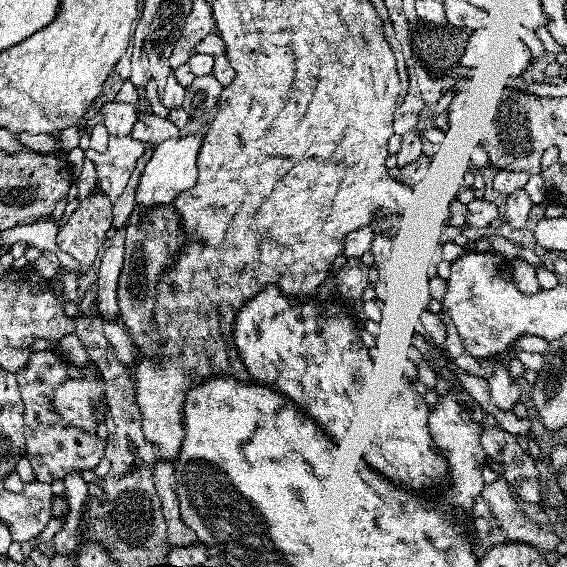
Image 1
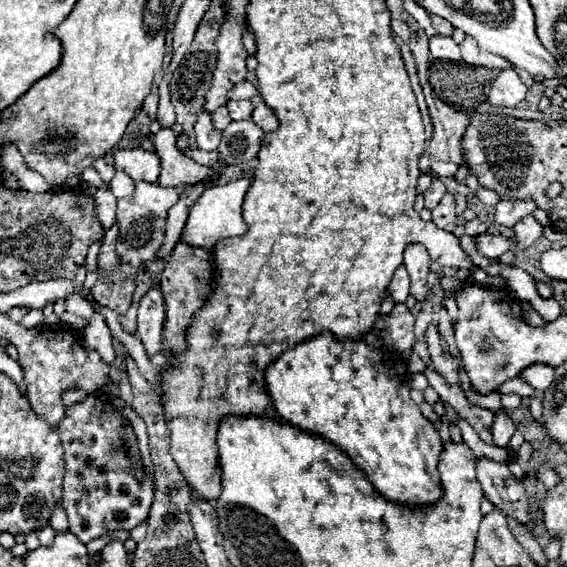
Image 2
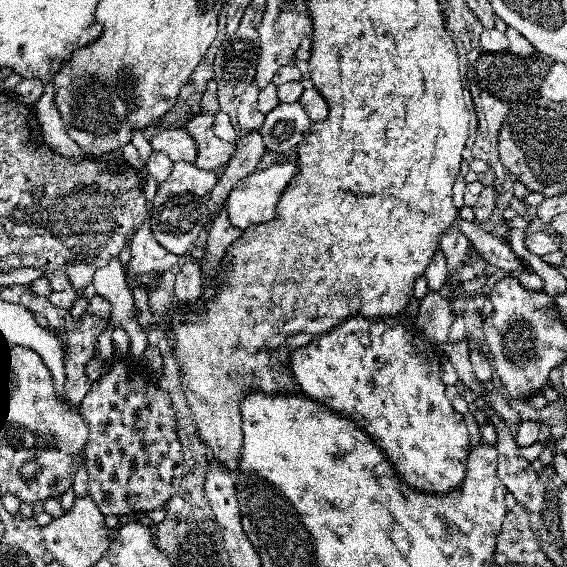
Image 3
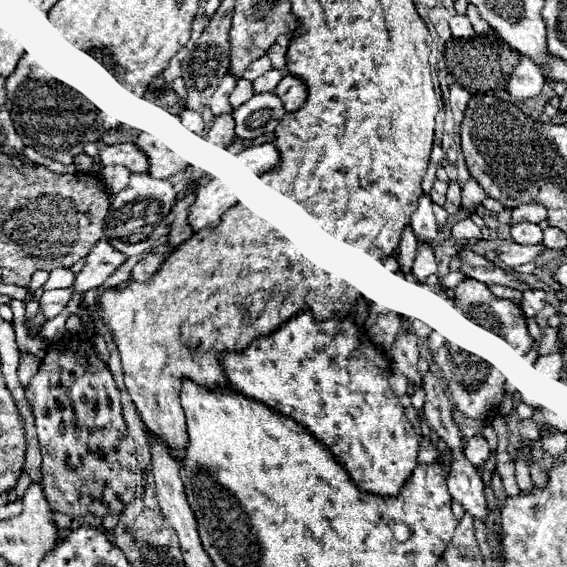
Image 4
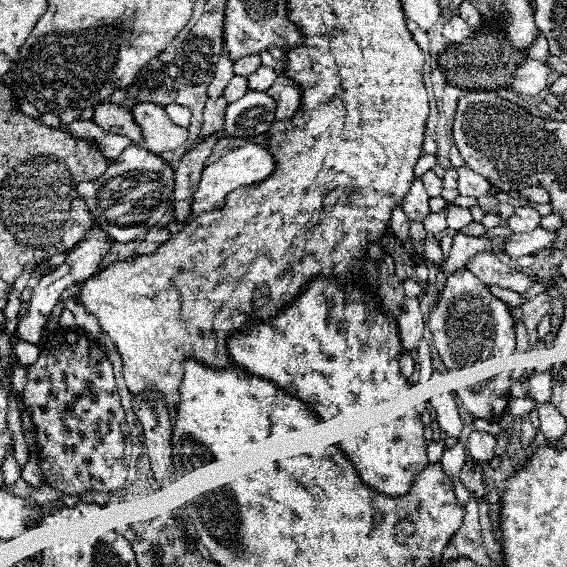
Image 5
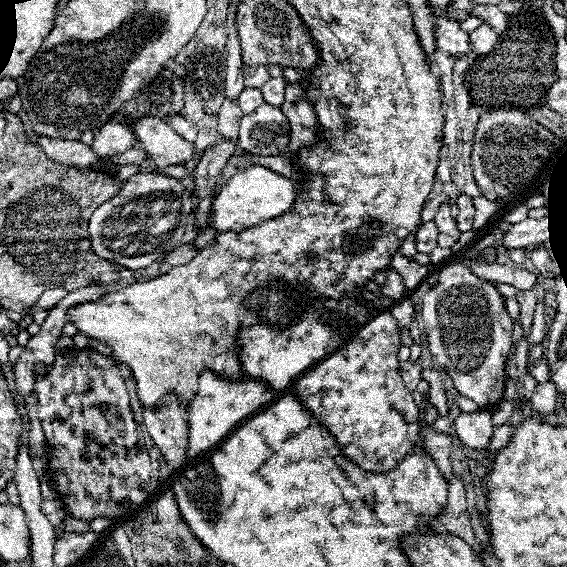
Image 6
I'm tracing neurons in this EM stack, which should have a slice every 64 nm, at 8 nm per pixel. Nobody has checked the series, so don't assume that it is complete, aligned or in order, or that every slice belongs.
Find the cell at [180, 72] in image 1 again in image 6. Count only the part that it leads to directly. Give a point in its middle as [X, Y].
[251, 98]

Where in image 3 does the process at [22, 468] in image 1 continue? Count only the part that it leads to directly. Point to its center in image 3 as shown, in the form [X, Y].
[80, 487]

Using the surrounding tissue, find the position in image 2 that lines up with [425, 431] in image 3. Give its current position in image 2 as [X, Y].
[398, 436]

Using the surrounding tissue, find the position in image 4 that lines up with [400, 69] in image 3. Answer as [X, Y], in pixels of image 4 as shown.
[372, 49]

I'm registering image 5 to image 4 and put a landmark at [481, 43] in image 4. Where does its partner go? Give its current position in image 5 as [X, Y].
[476, 50]

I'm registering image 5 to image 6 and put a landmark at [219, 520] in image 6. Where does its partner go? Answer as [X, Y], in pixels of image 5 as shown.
[227, 526]

